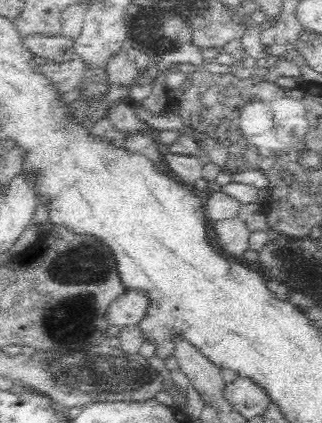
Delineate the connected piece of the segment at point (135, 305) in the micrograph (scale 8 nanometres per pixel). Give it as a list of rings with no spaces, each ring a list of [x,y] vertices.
[[[130,290],[114,299],[106,307],[102,320],[109,326],[122,328],[128,325],[138,325],[144,313],[146,313],[146,294]]]

